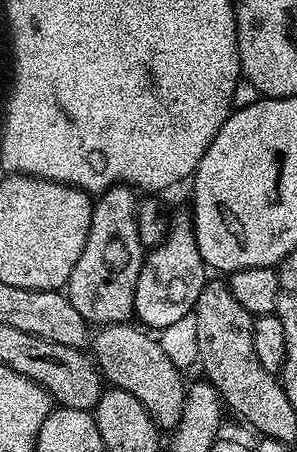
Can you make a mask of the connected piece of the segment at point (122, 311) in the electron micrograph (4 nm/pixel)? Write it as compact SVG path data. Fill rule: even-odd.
M116 184L94 199L87 243L65 287L67 299L88 324L121 322L135 309L135 289L145 257L137 232L135 194L131 186Z

